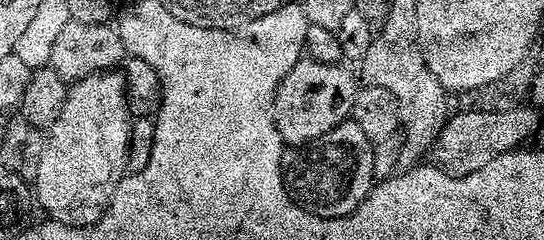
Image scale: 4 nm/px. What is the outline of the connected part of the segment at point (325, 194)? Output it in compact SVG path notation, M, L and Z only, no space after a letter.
M350 118L323 138L312 140L310 144L290 147L281 158L281 176L285 179L285 189L289 191L291 199L305 211L324 220L338 220L359 210L359 206L374 190L375 144L368 140L362 127Z

